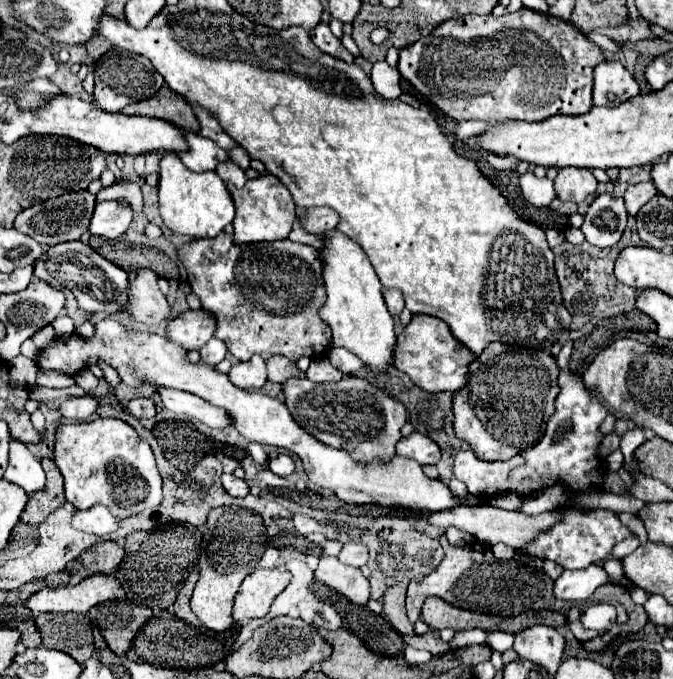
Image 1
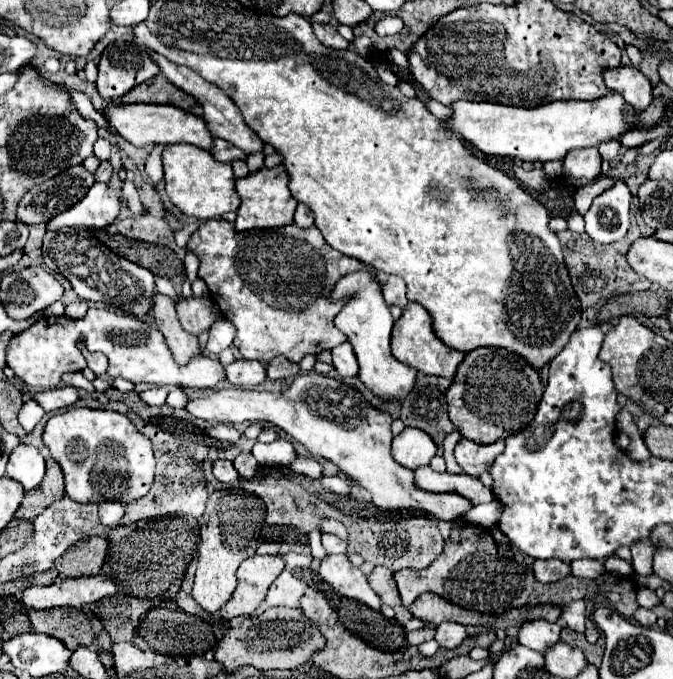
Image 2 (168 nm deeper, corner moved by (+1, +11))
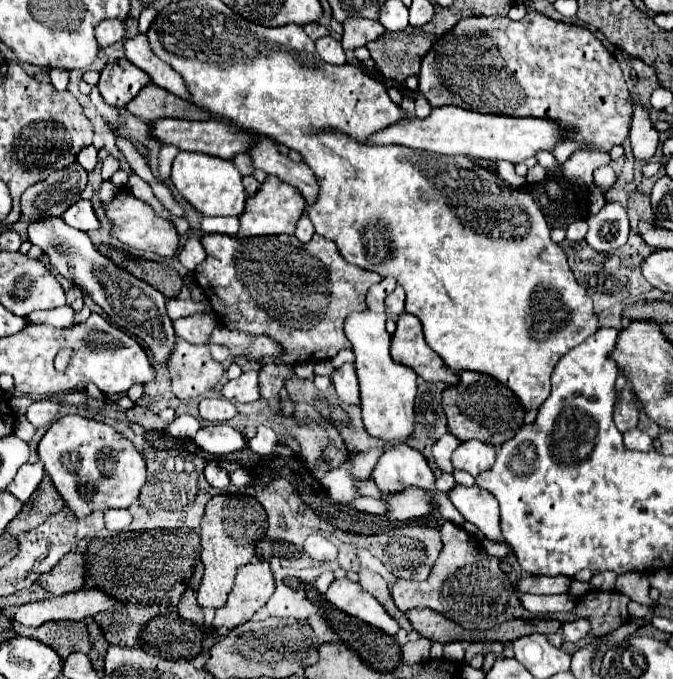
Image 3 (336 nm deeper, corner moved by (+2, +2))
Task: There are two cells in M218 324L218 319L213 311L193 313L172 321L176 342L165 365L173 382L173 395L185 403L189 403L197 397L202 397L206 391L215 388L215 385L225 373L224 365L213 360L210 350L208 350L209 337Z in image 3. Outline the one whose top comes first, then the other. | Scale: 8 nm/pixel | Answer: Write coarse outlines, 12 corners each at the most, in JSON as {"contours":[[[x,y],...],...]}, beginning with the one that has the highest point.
{"contours":[[[213,311],[172,321],[176,337],[208,343],[218,324]],[[178,337],[165,365],[185,403],[215,388],[224,365],[208,343]]]}

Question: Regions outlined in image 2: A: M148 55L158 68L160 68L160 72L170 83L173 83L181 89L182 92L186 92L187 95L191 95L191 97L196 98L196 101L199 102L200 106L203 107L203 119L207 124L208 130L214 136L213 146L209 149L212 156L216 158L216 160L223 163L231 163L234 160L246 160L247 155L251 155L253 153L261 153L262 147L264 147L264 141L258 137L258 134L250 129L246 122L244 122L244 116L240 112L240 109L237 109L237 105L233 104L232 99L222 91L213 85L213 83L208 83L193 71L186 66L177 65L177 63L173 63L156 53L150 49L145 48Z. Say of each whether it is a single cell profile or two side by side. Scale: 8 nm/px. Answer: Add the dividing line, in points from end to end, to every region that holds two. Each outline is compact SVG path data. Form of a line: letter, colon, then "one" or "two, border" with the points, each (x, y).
A: two, border (215, 138), (228, 140), (247, 154)

